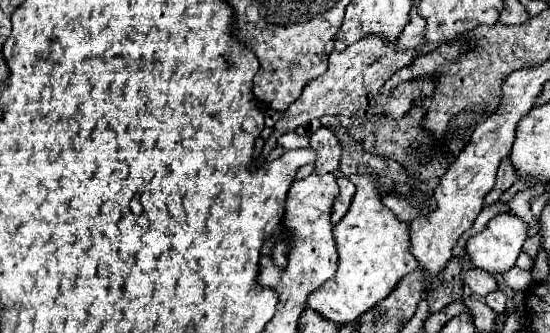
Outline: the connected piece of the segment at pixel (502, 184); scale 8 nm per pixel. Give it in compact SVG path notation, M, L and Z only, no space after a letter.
M509 156L501 160L501 166L497 170L497 182L493 186L493 190L487 194L485 204L493 204L499 200L501 192L505 192L513 182L517 180L517 170L513 170L513 164L509 164Z

